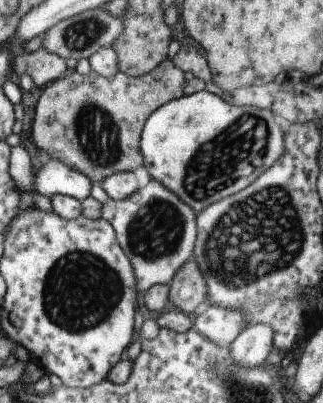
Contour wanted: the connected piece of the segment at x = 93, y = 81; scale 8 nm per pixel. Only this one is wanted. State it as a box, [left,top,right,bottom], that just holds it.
[30,58,185,184]

